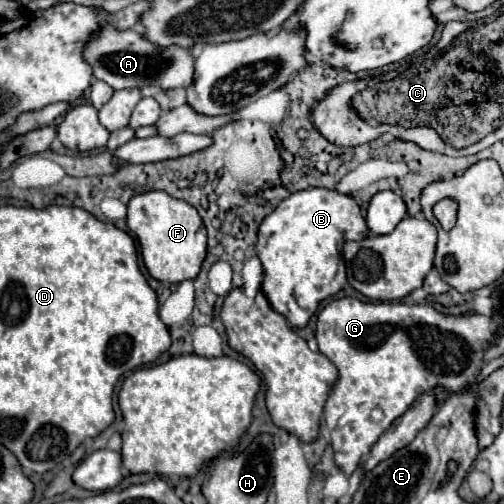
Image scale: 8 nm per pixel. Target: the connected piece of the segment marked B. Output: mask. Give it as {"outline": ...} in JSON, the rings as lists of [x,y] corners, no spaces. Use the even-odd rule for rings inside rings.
{"outline":[[[304,189],[286,197],[260,225],[256,253],[264,267],[262,291],[272,309],[302,329],[318,305],[336,295],[346,283],[342,247],[346,241],[362,241],[368,225],[358,203],[350,195],[332,189]]]}

